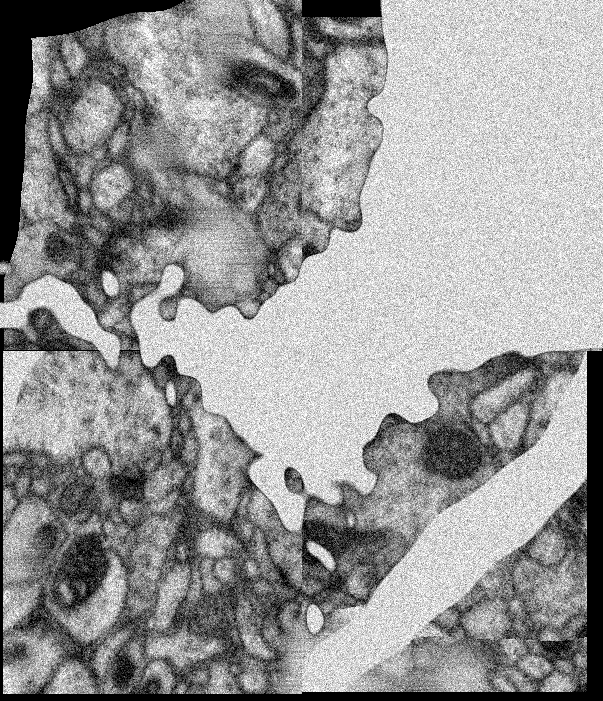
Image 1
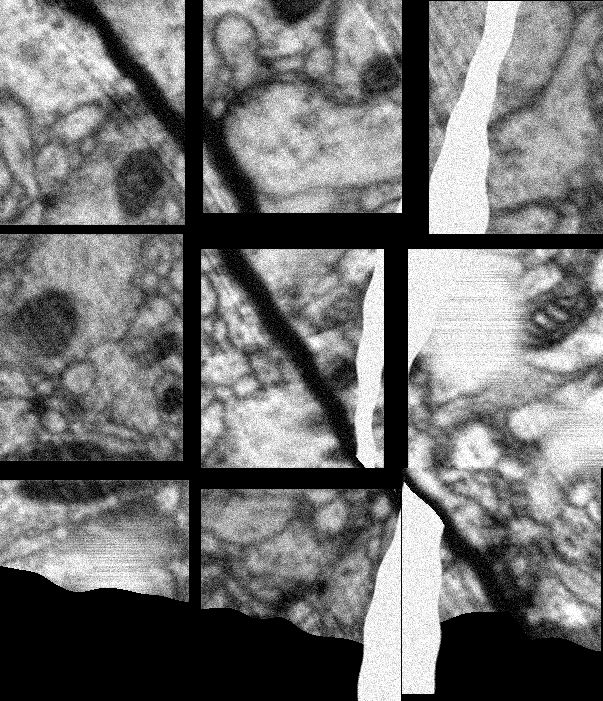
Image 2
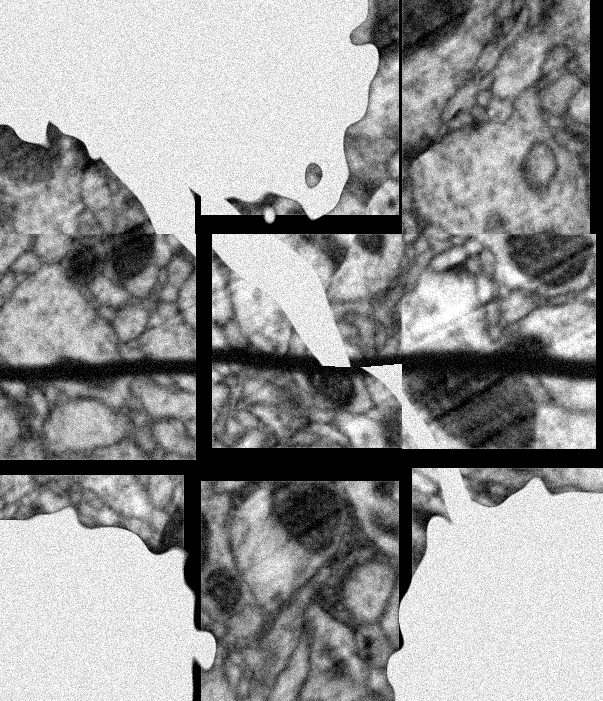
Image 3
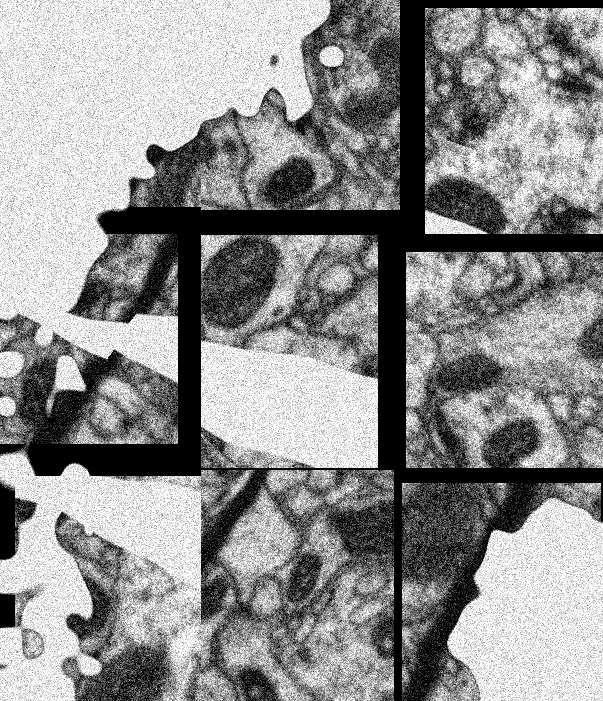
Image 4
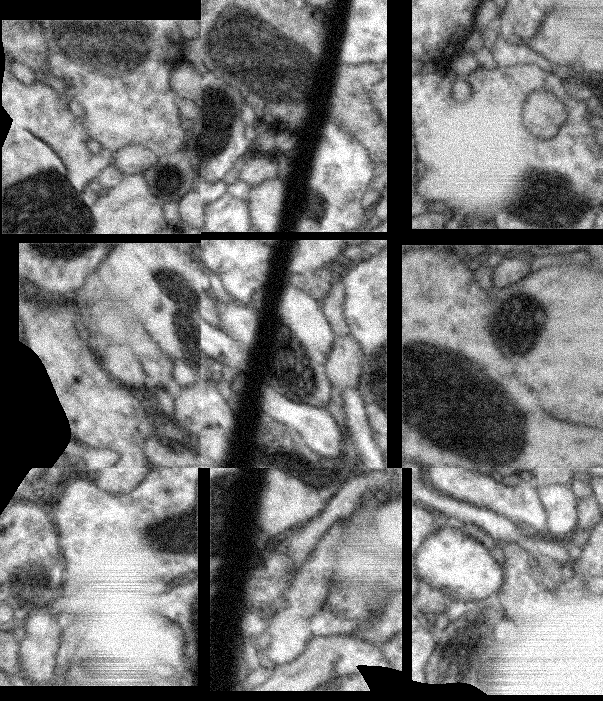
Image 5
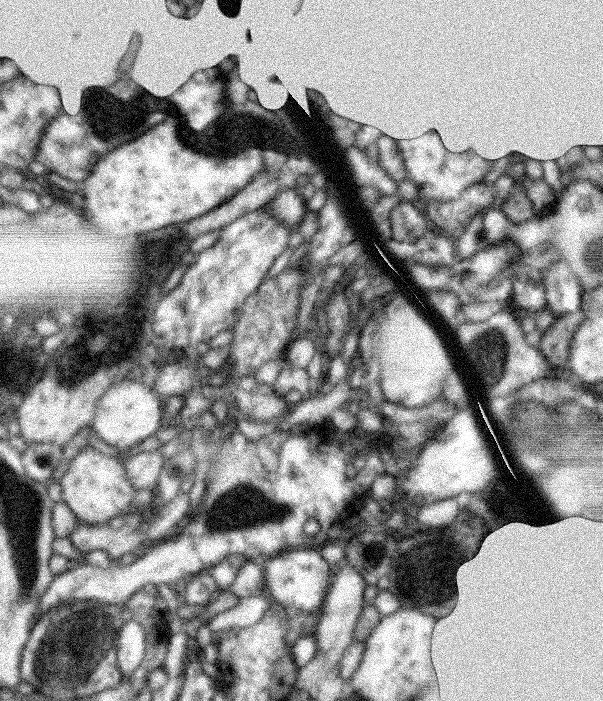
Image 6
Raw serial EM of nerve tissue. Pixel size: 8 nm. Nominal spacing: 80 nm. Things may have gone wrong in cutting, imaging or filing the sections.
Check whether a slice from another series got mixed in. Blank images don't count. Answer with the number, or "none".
6

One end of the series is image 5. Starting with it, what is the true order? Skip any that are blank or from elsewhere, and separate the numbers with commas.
5, 3, 4, 2, 1

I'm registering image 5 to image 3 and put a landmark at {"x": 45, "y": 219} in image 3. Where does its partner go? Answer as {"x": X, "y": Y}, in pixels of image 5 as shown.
{"x": 126, "y": 110}

